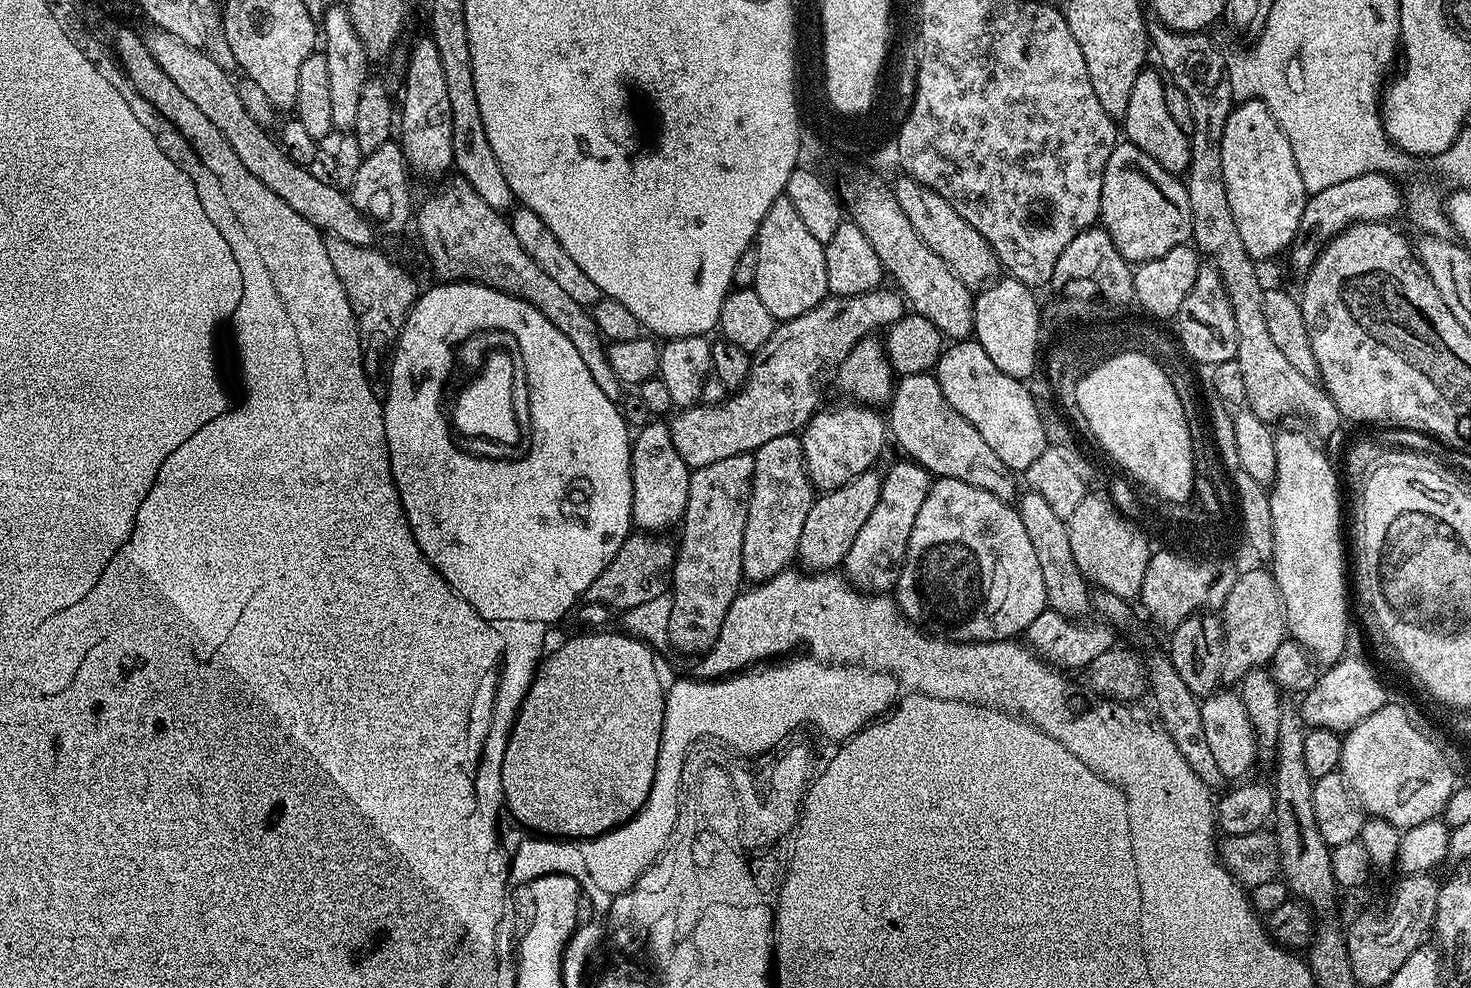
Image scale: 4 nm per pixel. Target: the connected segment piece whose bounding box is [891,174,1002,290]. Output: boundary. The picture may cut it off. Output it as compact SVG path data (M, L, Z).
M900 174L896 184L894 180L891 185L891 190L896 195L898 206L902 206L902 214L910 218L910 226L914 226L916 236L922 238L922 242L926 242L926 246L930 246L930 250L934 250L934 254L938 254L938 258L942 258L942 262L946 262L946 266L950 266L950 270L954 270L954 274L958 274L958 278L962 278L962 282L968 288L973 290L986 288L1001 275L1002 265L994 254L990 242L986 242L986 238L982 238L982 234L978 234L978 230L974 230L974 226L970 226L970 222L966 222L966 218L962 218L962 214L958 214L958 210L954 210L954 206L946 202L946 198L942 198L942 194L930 190L922 182L907 174Z

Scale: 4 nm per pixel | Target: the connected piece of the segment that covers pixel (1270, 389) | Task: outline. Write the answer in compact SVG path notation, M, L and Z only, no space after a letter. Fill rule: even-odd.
M1159 22L1148 24L1148 39L1154 56L1160 59L1159 67L1167 73L1171 83L1184 91L1190 102L1194 130L1190 134L1192 149L1184 185L1190 194L1192 240L1207 259L1208 256L1212 259L1209 260L1211 267L1222 278L1234 310L1238 330L1235 360L1242 366L1242 378L1246 381L1247 407L1258 414L1258 418L1269 422L1277 422L1283 416L1301 416L1312 423L1311 431L1317 437L1332 436L1336 427L1342 424L1341 414L1323 387L1298 374L1274 344L1263 314L1266 288L1260 285L1257 261L1252 259L1246 246L1242 246L1230 201L1226 199L1226 178L1222 178L1222 134L1226 131L1226 118L1230 118L1234 107L1234 97L1225 53L1220 53L1215 42L1204 32L1175 32Z

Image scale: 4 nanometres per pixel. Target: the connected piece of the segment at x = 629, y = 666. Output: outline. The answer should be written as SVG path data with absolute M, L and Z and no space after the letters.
M623 630L617 632L584 632L581 636L572 636L565 644L549 651L539 663L536 672L539 680L533 688L531 696L522 696L520 709L516 712L516 721L508 732L506 742L506 758L502 762L502 788L504 803L508 805L508 815L521 829L537 832L541 836L557 836L571 834L575 840L599 838L606 832L620 827L632 819L650 794L650 786L654 782L654 766L658 766L658 746L662 738L664 725L664 697L666 684L660 681L660 668L652 657L649 645L645 641L628 635Z

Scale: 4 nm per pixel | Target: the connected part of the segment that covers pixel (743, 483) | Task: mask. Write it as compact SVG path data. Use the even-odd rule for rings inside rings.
M747 452L738 454L734 458L722 458L722 462L710 462L710 466L702 466L692 472L690 478L690 494L686 502L686 511L682 517L682 529L684 533L678 539L678 547L676 549L676 561L672 567L672 579L670 581L670 592L672 598L672 609L670 610L670 618L666 625L668 631L668 640L680 652L696 652L695 654L706 653L714 646L716 639L719 637L719 631L722 628L722 622L726 618L726 614L730 610L730 606L734 602L736 593L741 591L742 581L744 580L744 571L742 570L742 536L746 534L746 514L748 513L748 493L754 474L754 455Z

